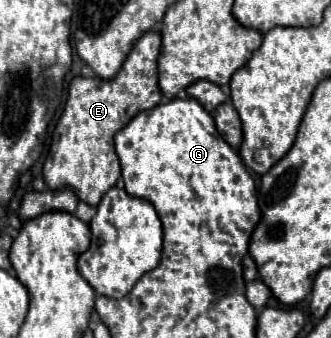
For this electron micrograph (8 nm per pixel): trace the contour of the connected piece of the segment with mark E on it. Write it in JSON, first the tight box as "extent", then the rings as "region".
{"extent":[44,30,162,206],"region":[[[148,30],[134,44],[120,72],[110,80],[76,76],[68,88],[64,112],[54,128],[52,144],[44,162],[44,180],[48,188],[72,188],[76,196],[92,206],[98,206],[118,176],[120,162],[114,150],[114,134],[126,126],[138,112],[150,110],[162,102],[158,86],[158,56],[162,36],[158,30]]]}

